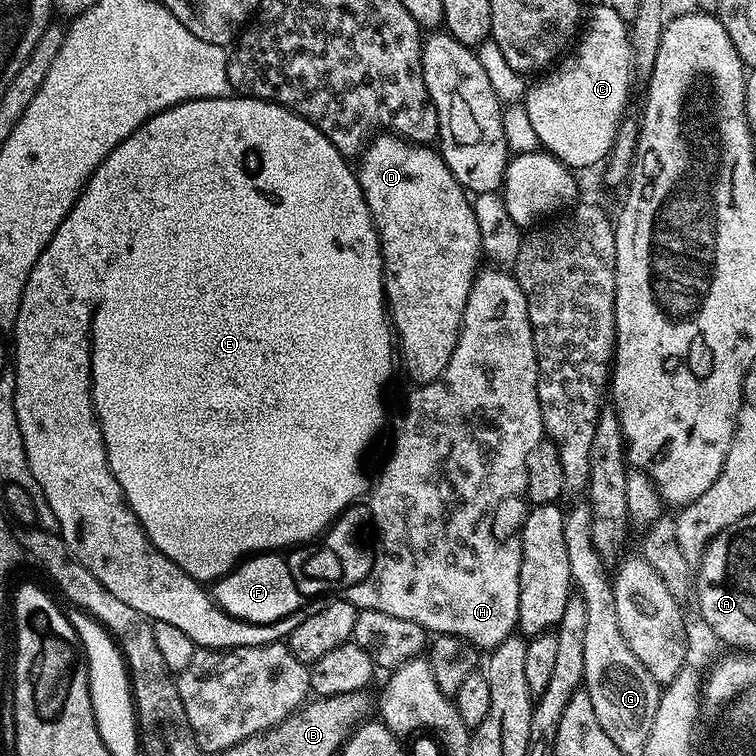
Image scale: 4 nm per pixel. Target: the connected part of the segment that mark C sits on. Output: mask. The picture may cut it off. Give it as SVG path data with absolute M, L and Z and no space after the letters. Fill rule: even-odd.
M600 2L589 16L587 13L586 23L578 36L578 43L571 49L572 56L565 55L555 67L539 77L541 80L533 88L531 85L525 91L522 103L530 118L530 126L534 126L534 134L538 134L541 145L545 149L548 147L561 161L555 160L550 153L544 152L545 150L521 152L509 159L508 166L504 170L502 195L506 202L506 210L510 212L510 218L514 218L516 224L535 225L545 218L555 217L563 204L571 205L577 199L576 180L568 173L568 168L564 164L573 164L576 168L588 168L596 163L599 165L612 149L616 128L627 109L624 107L628 104L628 87L632 84L632 76L634 77L632 47L628 37L629 27L629 21L623 20L618 10L611 8L607 2Z

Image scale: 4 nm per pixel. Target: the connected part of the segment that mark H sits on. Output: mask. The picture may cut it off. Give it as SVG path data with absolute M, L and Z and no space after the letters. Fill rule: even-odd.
M490 266L494 268L481 267L476 273L476 277L472 279L470 286L470 294L466 298L466 310L464 317L460 323L460 337L454 346L454 354L450 358L450 362L446 366L446 370L438 380L433 380L431 384L422 384L413 387L412 393L408 396L408 405L404 408L404 413L400 416L400 425L396 428L396 441L392 444L392 457L384 464L384 469L380 472L380 477L376 480L376 485L371 485L370 496L372 492L372 508L370 507L370 524L374 529L374 555L370 560L368 573L357 580L356 583L347 585L343 589L343 599L349 600L357 610L378 610L382 614L394 614L394 618L406 618L406 622L418 622L418 626L422 626L425 630L432 634L443 634L445 636L460 636L463 640L469 640L481 650L491 650L497 648L506 637L513 635L517 631L518 625L518 594L520 593L520 563L522 562L522 550L520 549L520 531L524 525L524 517L528 515L530 508L526 503L528 495L528 487L526 486L526 458L530 454L530 450L534 450L534 446L538 446L538 442L545 439L546 433L544 423L542 422L542 410L538 402L538 362L536 361L536 347L534 346L534 338L532 337L532 327L530 326L530 314L528 313L528 303L526 302L526 294L522 294L522 286L516 280L515 275L511 271L505 270L500 266Z

